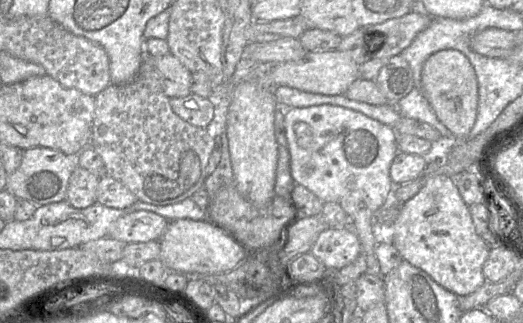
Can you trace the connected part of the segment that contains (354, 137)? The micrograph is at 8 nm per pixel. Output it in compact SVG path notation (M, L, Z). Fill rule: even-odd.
M315 105L285 108L284 126L290 152L290 170L296 184L302 185L323 203L338 203L349 217L349 226L357 234L366 272L381 275L375 248L381 236L375 226L375 212L388 204L394 190L390 166L396 154L395 130L361 112L337 105ZM304 122L310 127L312 143L308 148L298 145L294 126Z

